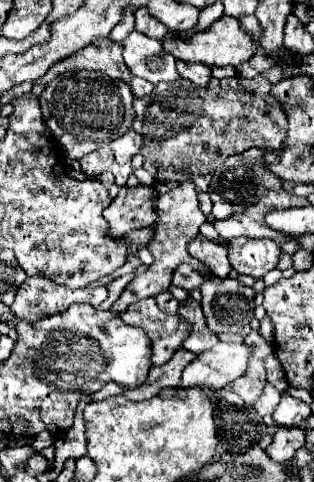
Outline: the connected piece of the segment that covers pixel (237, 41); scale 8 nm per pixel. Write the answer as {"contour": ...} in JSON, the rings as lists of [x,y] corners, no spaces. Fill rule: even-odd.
{"contour":[[[220,17],[212,27],[204,33],[196,33],[194,37],[174,37],[174,33],[168,33],[162,41],[164,51],[172,53],[176,59],[182,61],[198,61],[208,67],[226,67],[226,65],[240,65],[248,61],[256,53],[256,43],[250,33],[244,33],[240,23],[234,17]]]}

